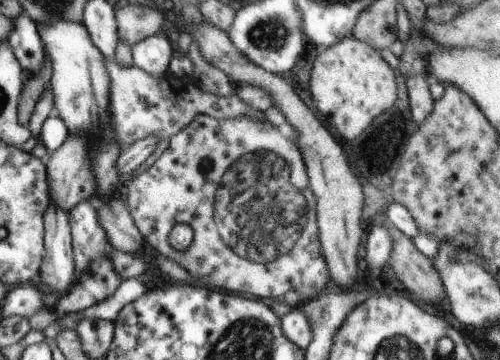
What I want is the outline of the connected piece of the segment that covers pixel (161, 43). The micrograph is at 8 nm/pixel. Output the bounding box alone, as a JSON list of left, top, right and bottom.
[132,35,174,76]

